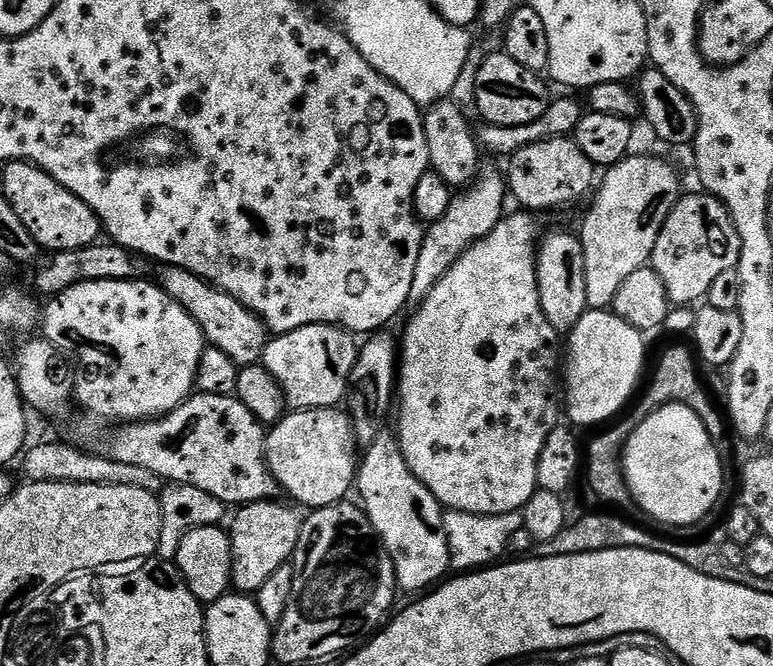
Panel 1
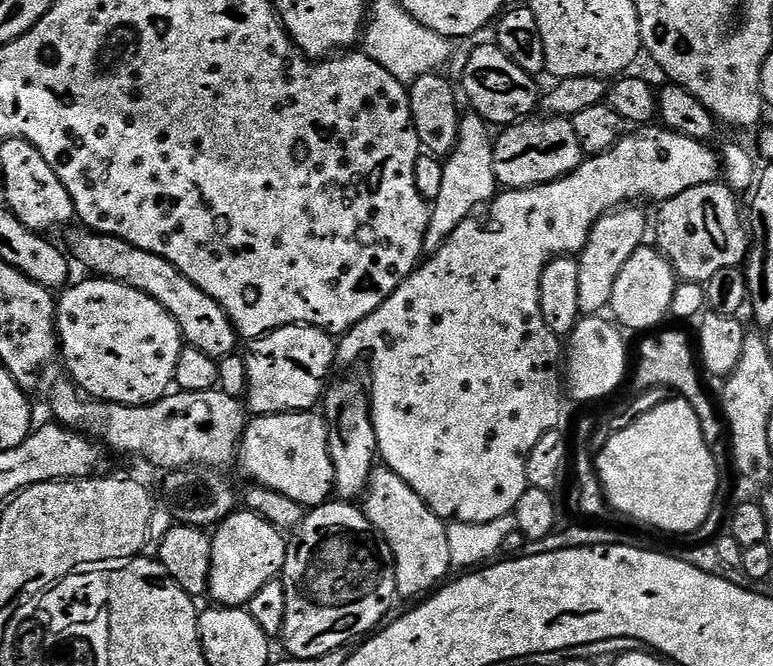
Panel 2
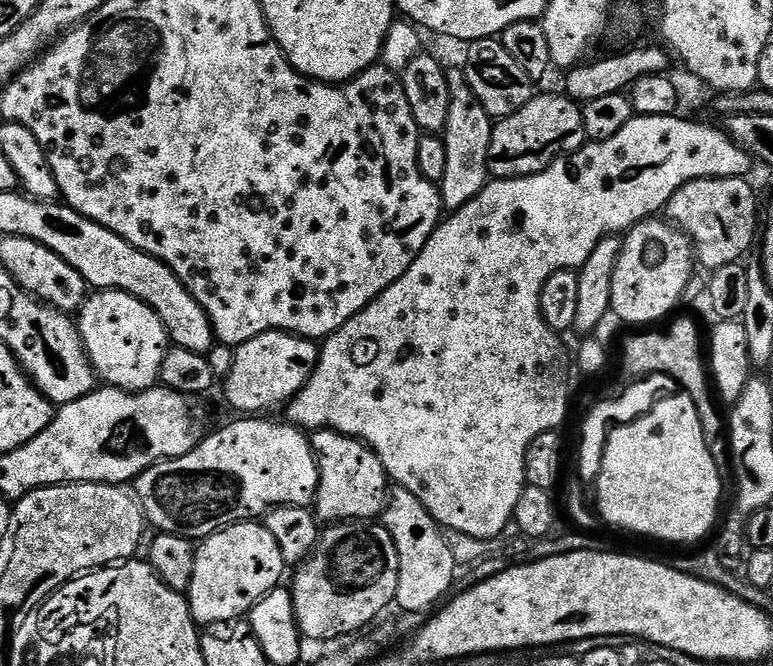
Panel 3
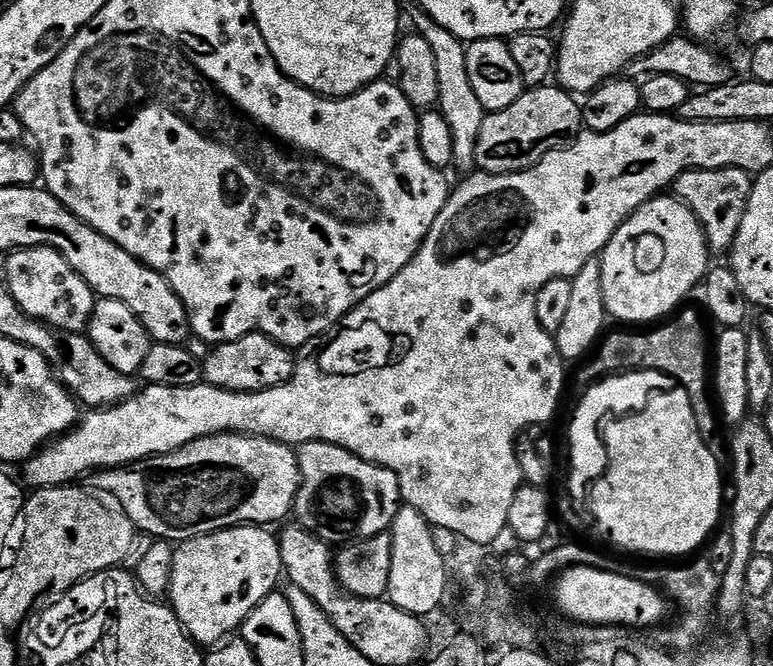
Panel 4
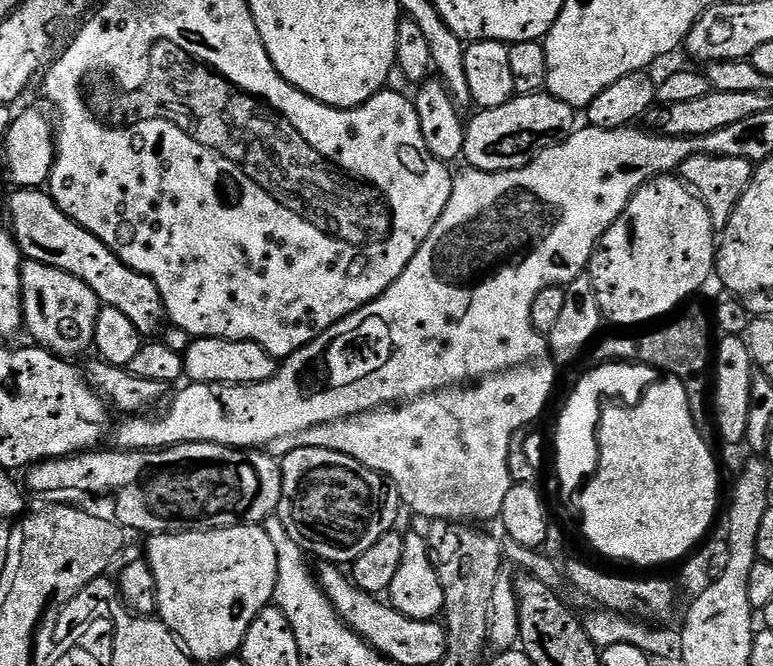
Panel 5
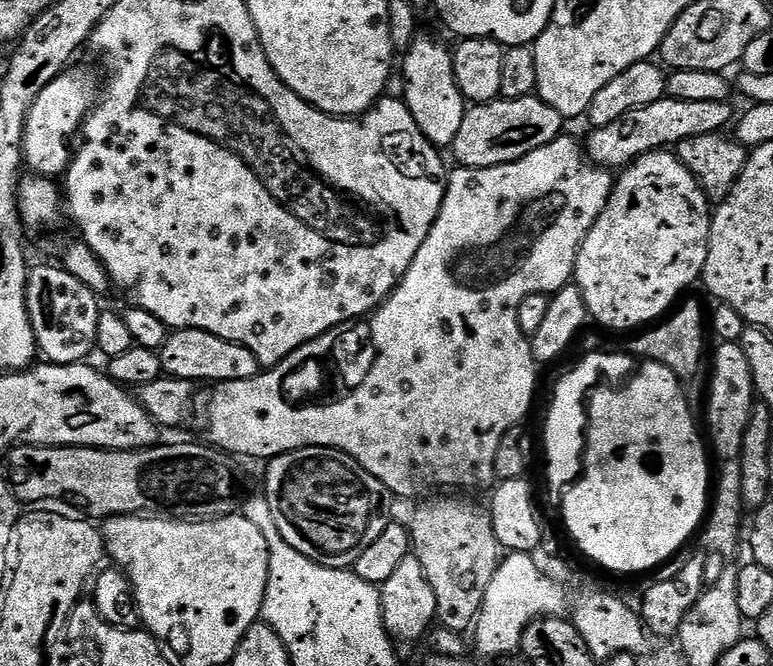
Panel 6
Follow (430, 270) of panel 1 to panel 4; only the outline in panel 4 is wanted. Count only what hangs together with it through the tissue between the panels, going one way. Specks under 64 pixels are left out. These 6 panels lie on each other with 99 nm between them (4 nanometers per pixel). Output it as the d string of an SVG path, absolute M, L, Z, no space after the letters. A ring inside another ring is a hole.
M412 2L412 5L407 5L406 12L412 15L412 20L416 23L415 31L422 38L426 38L426 42L430 42L430 47L434 49L434 58L438 69L438 86L440 94L440 103L438 110L446 118L446 122L450 126L450 138L454 138L454 158L453 165L458 169L461 168L461 173L468 174L476 168L476 151L478 150L478 134L482 134L482 122L486 115L482 102L478 102L478 94L474 94L474 86L470 86L470 73L466 71L466 54L468 53L465 41L460 40L454 34L450 34L450 30L446 30L442 26L438 26L438 22L434 22L419 3Z

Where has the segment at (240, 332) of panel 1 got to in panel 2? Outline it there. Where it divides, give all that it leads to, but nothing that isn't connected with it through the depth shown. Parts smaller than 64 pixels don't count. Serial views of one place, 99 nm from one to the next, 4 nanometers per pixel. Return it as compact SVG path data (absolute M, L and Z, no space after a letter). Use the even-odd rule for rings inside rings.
M83 231L70 233L68 244L72 247L71 255L76 255L92 271L89 273L105 280L129 284L132 288L142 290L142 294L157 300L178 322L185 341L191 347L202 350L202 354L210 354L210 358L217 362L237 351L238 333L226 310L217 300L210 298L210 294L194 286L194 282L190 282L186 274L182 274L173 264L166 262L166 258L135 248L130 242L117 236L102 236L99 232Z

